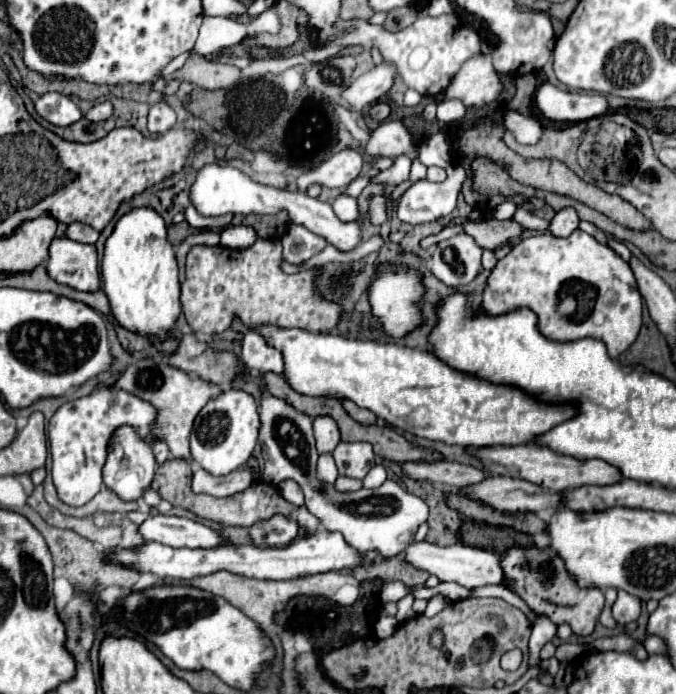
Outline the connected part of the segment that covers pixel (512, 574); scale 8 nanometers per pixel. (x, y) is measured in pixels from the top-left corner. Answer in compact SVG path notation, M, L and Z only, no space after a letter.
M512 547L502 557L502 567L506 569L506 577L514 579L516 585L512 587L534 613L542 613L552 623L568 623L574 633L590 635L594 625L604 609L604 593L602 589L580 589L574 585L574 579L566 573L562 559L552 553L548 547L534 547L534 549L520 549Z

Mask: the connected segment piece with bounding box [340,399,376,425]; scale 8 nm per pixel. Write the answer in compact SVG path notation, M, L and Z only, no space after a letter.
M340 399L340 403L342 403L342 407L346 409L346 413L354 419L354 421L358 421L358 423L362 423L362 425L374 425L376 423L376 415L372 413L372 411L366 411L366 409L360 409L354 401L350 401L350 399Z

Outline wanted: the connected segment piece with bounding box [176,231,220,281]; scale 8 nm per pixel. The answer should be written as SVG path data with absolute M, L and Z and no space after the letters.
M202 231L202 233L196 233L196 235L190 235L182 241L182 245L178 247L176 251L176 259L178 259L178 267L180 267L180 281L184 281L184 263L186 263L186 255L192 247L196 245L212 245L212 247L218 247L220 245L220 239L218 239L218 233L216 231Z

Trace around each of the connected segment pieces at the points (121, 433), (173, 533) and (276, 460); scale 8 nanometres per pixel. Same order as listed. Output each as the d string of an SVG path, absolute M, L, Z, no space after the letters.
M132 425L118 427L112 433L108 443L108 457L102 469L104 485L112 489L118 497L122 497L124 501L138 501L142 497L142 491L152 483L154 471L156 471L156 459L154 459L150 443L142 439Z
M152 515L140 525L140 533L148 541L156 541L170 547L188 549L216 549L222 547L224 535L212 527L206 527L192 519L172 515Z
M252 373L262 391L260 399L260 443L264 469L262 479L274 485L274 475L280 479L292 479L300 485L304 493L304 507L320 521L320 527L334 533L342 533L344 541L356 549L360 555L378 553L382 559L392 559L402 553L412 541L414 531L428 517L428 505L400 487L396 481L388 479L378 489L358 489L358 491L336 491L334 485L324 483L316 475L316 443L312 435L312 419L298 411L288 401L274 397L264 385L264 373Z

